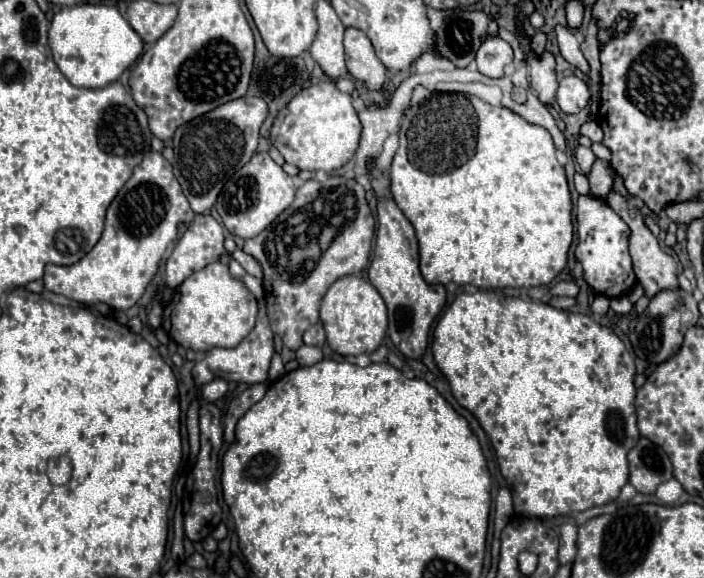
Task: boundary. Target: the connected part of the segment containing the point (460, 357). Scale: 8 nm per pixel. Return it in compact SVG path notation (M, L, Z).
M477 290L475 294L459 294L455 302L447 308L447 312L439 318L435 332L433 332L433 356L439 366L439 370L447 376L451 392L455 400L471 410L487 436L491 438L491 444L497 452L497 462L501 468L501 474L507 480L507 486L513 494L513 506L515 512L529 518L553 518L569 512L583 512L593 506L603 506L605 502L613 502L623 484L627 484L629 478L629 464L627 464L627 452L637 444L639 430L637 430L637 414L635 414L636 387L633 386L635 378L635 362L627 350L625 344L605 326L597 324L591 316L557 310L549 304L541 301L529 301L528 298L503 296L500 290Z

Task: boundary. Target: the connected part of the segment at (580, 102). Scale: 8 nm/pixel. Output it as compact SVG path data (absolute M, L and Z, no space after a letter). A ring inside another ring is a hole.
M577 76L561 78L559 90L557 90L557 104L563 112L569 112L569 114L581 112L589 104L589 98L591 98L589 86L581 78Z

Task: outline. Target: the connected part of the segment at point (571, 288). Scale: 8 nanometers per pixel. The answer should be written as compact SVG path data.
M561 281L556 283L550 290L555 297L577 297L580 288L574 281Z

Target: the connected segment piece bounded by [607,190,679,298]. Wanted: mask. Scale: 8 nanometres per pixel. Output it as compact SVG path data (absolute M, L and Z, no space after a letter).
M611 190L607 194L607 204L627 222L627 226L631 228L631 238L629 238L629 252L631 252L631 258L633 258L633 266L635 266L635 274L637 274L637 280L639 284L643 286L645 294L649 298L653 298L655 294L659 294L661 290L677 290L679 284L677 284L677 262L671 254L665 254L657 242L657 238L649 232L649 228L645 226L645 218L639 210L639 206L627 198L627 196L621 196L619 192Z

